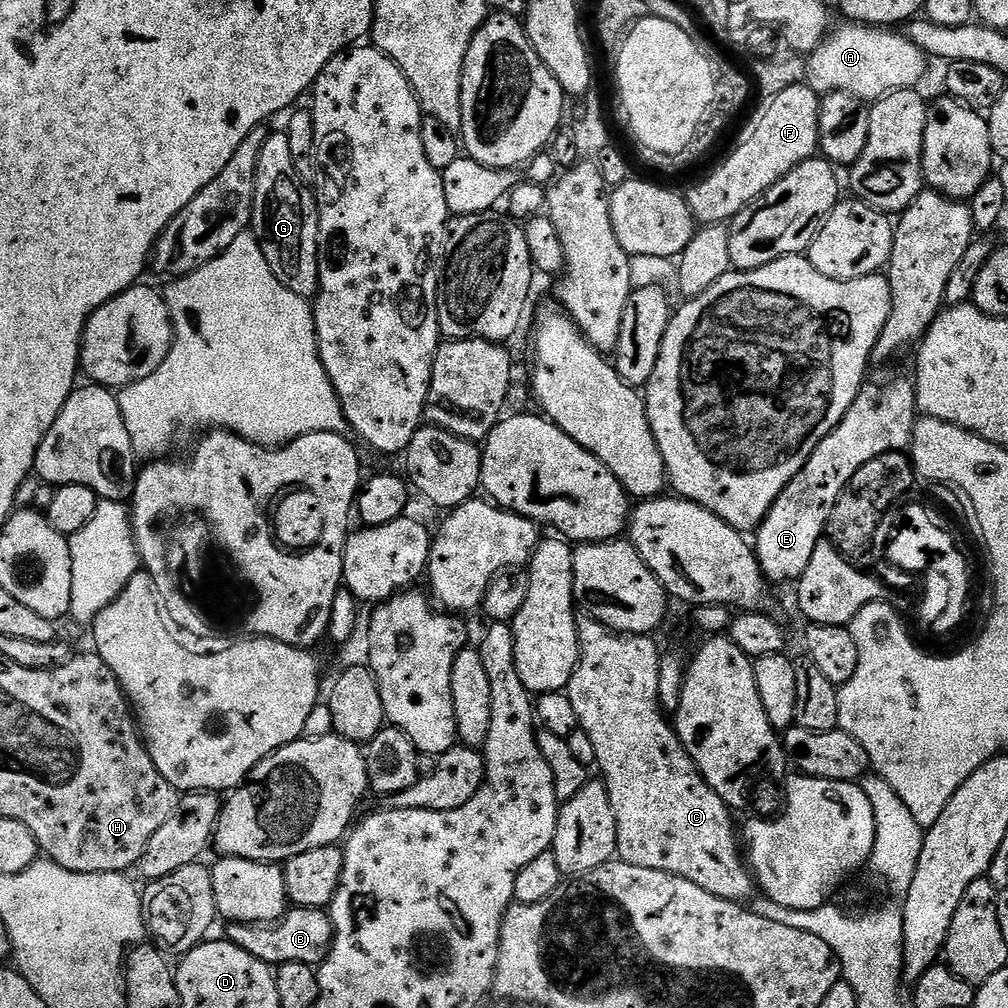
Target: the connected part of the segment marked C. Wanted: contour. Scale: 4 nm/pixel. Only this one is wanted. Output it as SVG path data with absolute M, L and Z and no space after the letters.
M583 614L576 617L576 629L580 643L580 661L576 663L576 669L572 671L572 677L566 691L570 702L574 702L574 714L578 714L579 731L590 734L590 742L594 746L594 754L596 755L595 767L600 768L601 773L599 772L599 775L602 777L604 785L608 787L610 806L614 806L614 822L618 830L616 850L619 859L624 860L627 864L642 866L646 870L662 870L666 874L681 876L690 882L694 882L694 886L702 886L702 890L706 890L723 900L751 901L754 896L754 877L746 867L746 860L742 855L742 840L738 835L738 824L736 828L735 822L732 821L733 813L728 805L722 802L722 798L718 798L718 794L714 794L714 790L704 781L702 774L696 769L696 763L682 746L680 736L670 723L669 717L660 708L658 666L660 665L661 645L656 645L652 641L651 635L626 636L622 632L615 632L606 626L602 626L602 622L598 622L593 616Z

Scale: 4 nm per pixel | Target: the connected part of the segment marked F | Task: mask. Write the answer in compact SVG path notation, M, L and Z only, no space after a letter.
M806 83L795 84L782 90L782 94L771 97L767 101L768 109L757 118L752 133L729 154L728 161L721 168L714 169L701 184L694 185L689 192L686 192L693 221L700 226L731 222L747 204L757 200L763 192L770 190L770 186L774 186L783 176L790 174L792 168L813 159L820 147L820 135L818 134L820 102L821 97L808 88Z

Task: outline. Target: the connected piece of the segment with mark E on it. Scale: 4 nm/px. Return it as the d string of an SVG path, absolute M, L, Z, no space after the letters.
M884 376L881 380L865 383L860 389L858 398L850 406L850 410L842 418L842 422L810 454L806 466L778 494L772 503L772 508L766 514L760 527L755 529L754 551L758 562L763 566L764 575L769 581L792 580L799 581L800 575L810 566L810 558L814 558L816 545L825 539L828 519L842 494L844 487L858 474L866 462L878 458L887 452L907 453L912 446L912 431L918 419L916 406L916 385L904 376Z

